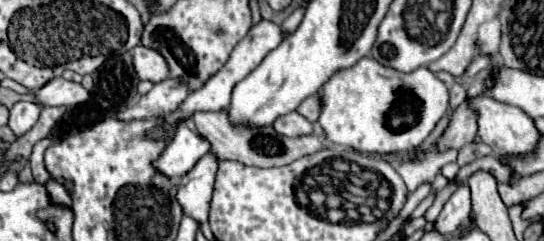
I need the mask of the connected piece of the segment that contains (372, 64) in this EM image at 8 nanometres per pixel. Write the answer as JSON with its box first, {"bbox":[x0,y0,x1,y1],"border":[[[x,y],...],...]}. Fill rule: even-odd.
{"bbox":[318,56,448,154],"border":[[[364,56],[350,68],[338,70],[320,90],[320,118],[318,124],[326,136],[340,146],[350,146],[364,154],[396,154],[418,148],[436,122],[448,110],[448,88],[428,68],[418,68],[410,74],[380,66],[372,56]],[[402,98],[402,110],[394,110]],[[396,112],[398,132],[388,128],[388,118]]]}

